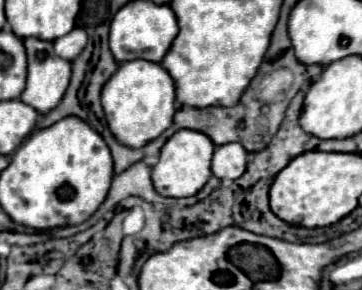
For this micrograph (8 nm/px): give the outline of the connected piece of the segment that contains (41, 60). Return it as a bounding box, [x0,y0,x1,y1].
[21,38,71,114]

